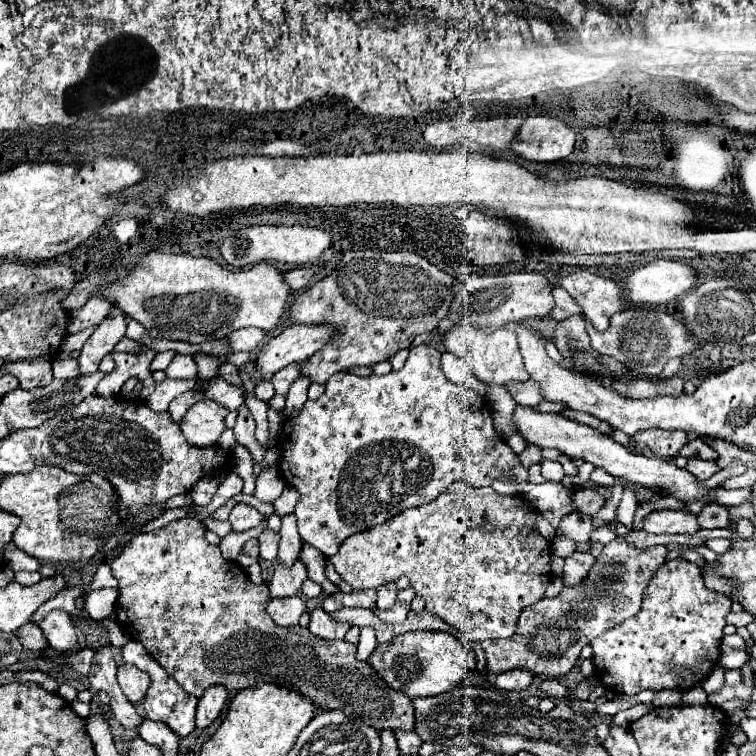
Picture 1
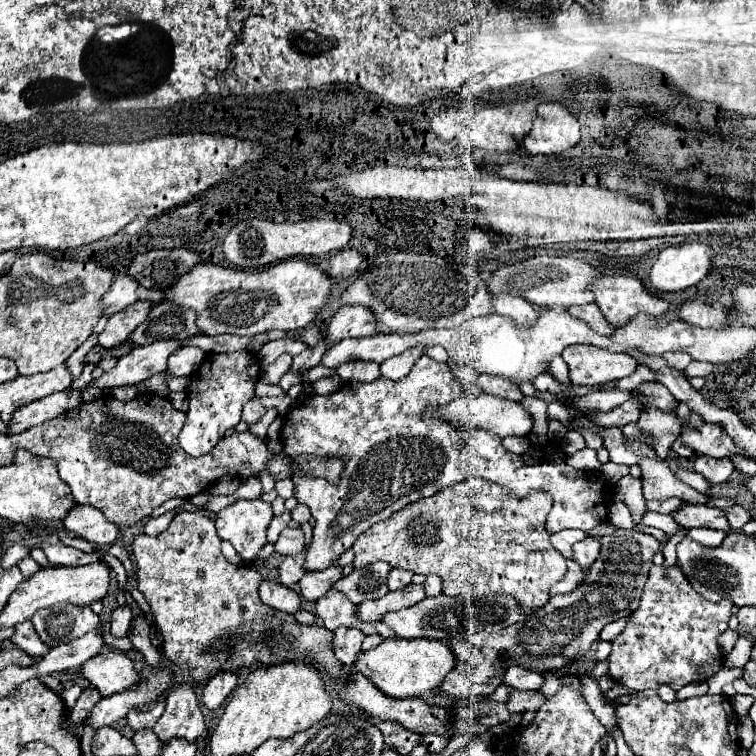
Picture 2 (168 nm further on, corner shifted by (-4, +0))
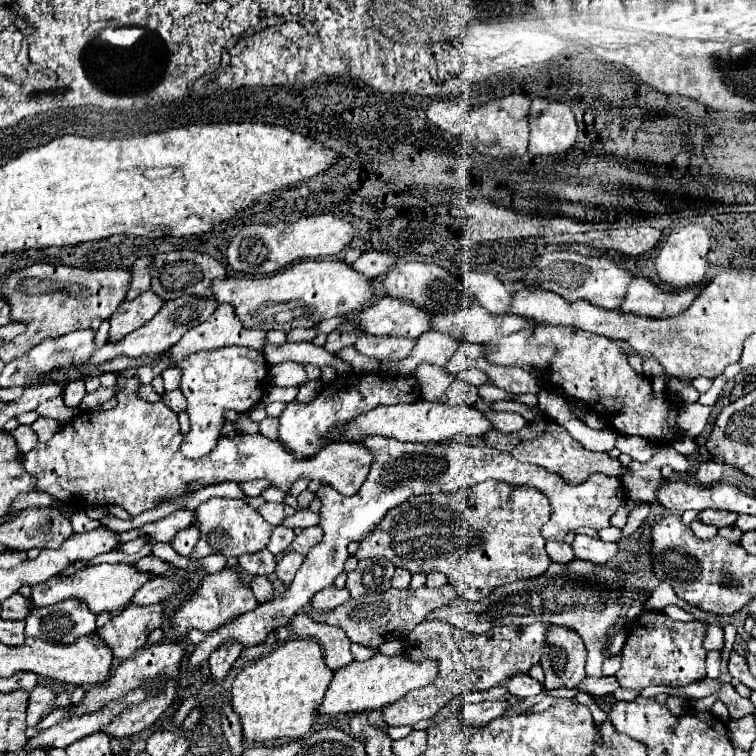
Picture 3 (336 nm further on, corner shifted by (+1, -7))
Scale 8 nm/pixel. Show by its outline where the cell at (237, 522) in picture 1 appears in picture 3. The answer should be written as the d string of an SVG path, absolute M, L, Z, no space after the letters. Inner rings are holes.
M210 498L194 510L194 526L200 530L200 540L196 542L196 552L190 554L190 560L196 562L210 554L222 554L228 558L238 558L246 552L260 552L266 548L272 524L268 524L254 508L238 498Z

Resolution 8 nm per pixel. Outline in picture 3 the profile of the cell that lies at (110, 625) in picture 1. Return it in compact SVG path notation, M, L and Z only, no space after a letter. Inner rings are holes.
M58 708L58 710L54 710L50 715L48 715L43 721L41 721L36 728L39 731L45 730L55 724L58 724L60 720L64 720L64 716L62 714L66 714L66 708Z

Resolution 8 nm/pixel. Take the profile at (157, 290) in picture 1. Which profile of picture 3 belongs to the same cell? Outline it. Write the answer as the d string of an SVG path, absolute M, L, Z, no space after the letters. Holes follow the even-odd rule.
M302 260L296 262L282 272L276 272L266 278L226 278L226 280L214 280L212 282L214 300L216 302L228 302L236 308L238 318L248 328L260 328L264 332L268 330L294 330L294 328L312 328L322 320L328 320L332 316L346 316L350 312L360 310L366 306L366 302L374 300L374 288L372 280L364 278L360 272L356 272L350 264L342 260Z

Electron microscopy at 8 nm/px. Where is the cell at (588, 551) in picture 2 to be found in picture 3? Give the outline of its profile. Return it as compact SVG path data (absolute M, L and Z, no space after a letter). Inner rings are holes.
M578 534L576 540L572 542L572 548L574 548L576 558L590 560L594 564L606 564L618 552L618 544L602 542L600 538L592 538L592 536L586 536L586 534Z

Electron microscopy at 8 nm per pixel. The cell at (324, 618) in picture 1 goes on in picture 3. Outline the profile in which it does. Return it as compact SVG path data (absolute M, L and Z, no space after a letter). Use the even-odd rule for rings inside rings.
M330 586L330 588L324 588L324 590L320 590L318 594L314 594L312 606L314 606L314 610L324 610L324 612L328 612L328 610L334 610L336 606L344 604L348 598L350 598L348 588Z

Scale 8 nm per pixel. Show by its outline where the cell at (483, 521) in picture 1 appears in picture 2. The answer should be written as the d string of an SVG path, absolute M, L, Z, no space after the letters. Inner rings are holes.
M471 477L439 491L433 497L419 499L399 511L399 515L369 527L369 531L359 535L353 543L353 569L385 561L391 567L441 577L443 595L511 595L517 599L523 613L531 613L549 601L551 585L567 571L565 557L551 545L549 533L545 531L545 519L551 505L553 499L545 493L533 493L519 499L495 483Z

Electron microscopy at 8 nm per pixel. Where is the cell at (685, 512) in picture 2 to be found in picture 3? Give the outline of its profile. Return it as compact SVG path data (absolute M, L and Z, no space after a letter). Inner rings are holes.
M702 510L698 514L698 518L706 524L714 524L716 528L722 528L722 526L728 526L728 524L734 524L738 514L736 512L728 512L728 510Z

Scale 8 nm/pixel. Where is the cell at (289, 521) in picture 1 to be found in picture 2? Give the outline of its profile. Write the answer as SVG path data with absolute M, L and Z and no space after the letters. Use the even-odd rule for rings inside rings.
M297 505L297 507L291 511L291 517L293 517L293 521L301 527L301 525L305 525L305 523L311 519L311 513L309 513L309 509L307 509L305 505Z

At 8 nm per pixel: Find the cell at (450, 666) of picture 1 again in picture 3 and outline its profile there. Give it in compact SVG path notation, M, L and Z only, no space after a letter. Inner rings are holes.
M376 652L366 662L352 662L338 672L334 672L334 680L330 688L326 690L324 702L320 702L320 716L336 716L336 714L348 714L348 712L364 712L364 710L380 710L386 704L396 702L406 692L422 688L430 684L438 674L438 664L434 660L426 662L412 662L404 654L400 656L384 656Z

